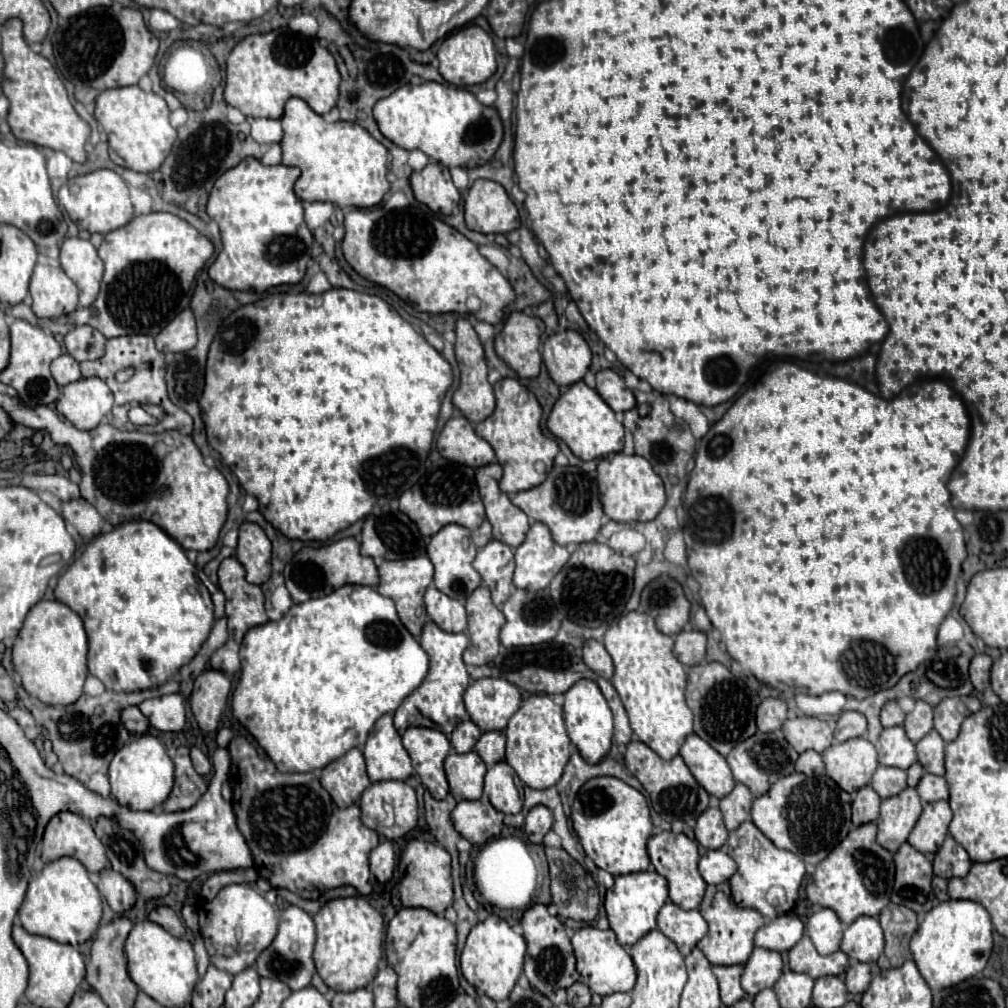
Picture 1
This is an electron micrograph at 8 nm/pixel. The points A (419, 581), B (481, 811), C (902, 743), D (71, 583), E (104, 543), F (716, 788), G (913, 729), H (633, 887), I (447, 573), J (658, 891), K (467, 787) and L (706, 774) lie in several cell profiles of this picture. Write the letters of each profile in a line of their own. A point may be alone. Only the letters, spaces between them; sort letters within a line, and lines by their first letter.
A
B
C
D E
F L
G
H J
I
K

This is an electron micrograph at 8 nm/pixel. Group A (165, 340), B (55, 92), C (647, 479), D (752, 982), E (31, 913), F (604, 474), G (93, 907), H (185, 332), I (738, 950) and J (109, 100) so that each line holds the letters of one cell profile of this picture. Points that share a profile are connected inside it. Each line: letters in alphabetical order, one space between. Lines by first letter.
A H
B
C F
D
E G
I
J

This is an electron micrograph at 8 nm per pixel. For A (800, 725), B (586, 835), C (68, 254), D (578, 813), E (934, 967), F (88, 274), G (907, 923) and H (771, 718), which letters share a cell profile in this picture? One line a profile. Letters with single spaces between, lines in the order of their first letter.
A
B D
C F
E
G
H

